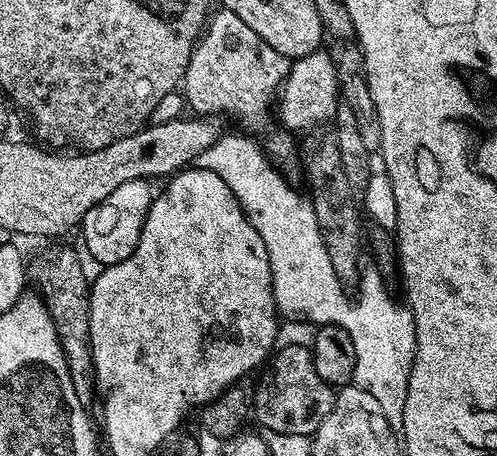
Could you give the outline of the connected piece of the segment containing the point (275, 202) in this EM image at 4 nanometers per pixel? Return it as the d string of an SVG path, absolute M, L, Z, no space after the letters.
M221 134L220 137L206 150L202 150L202 154L198 154L194 161L195 167L205 168L210 170L214 174L218 174L218 178L222 178L222 182L226 182L226 186L230 186L230 190L234 194L234 198L242 206L242 210L247 214L249 222L254 226L254 230L258 230L258 238L262 238L262 246L266 246L266 254L270 258L270 274L272 275L272 293L274 294L274 302L276 303L277 313L281 317L284 316L288 320L305 320L306 323L312 324L311 326L319 326L322 324L333 324L339 328L344 328L346 334L350 334L350 342L354 342L354 354L356 355L356 361L354 362L354 374L352 375L355 387L366 390L370 394L374 394L374 398L378 402L378 406L382 406L382 414L386 414L386 418L391 422L398 422L401 420L402 406L406 406L406 390L408 389L408 383L410 382L410 370L412 369L412 363L416 357L416 327L414 326L414 318L412 317L411 307L399 304L394 297L388 293L388 288L384 285L385 277L382 275L379 268L375 266L365 267L362 275L358 281L358 289L360 293L357 294L356 300L348 300L345 285L340 283L338 274L334 274L334 266L330 266L330 254L328 253L328 247L326 242L322 238L320 233L320 227L318 226L318 218L314 214L314 206L311 199L307 195L304 196L296 188L291 188L288 185L288 180L275 168L273 161L270 159L267 151L263 147L260 148L255 144L253 137L248 134L240 134L244 136L228 136L228 134Z

